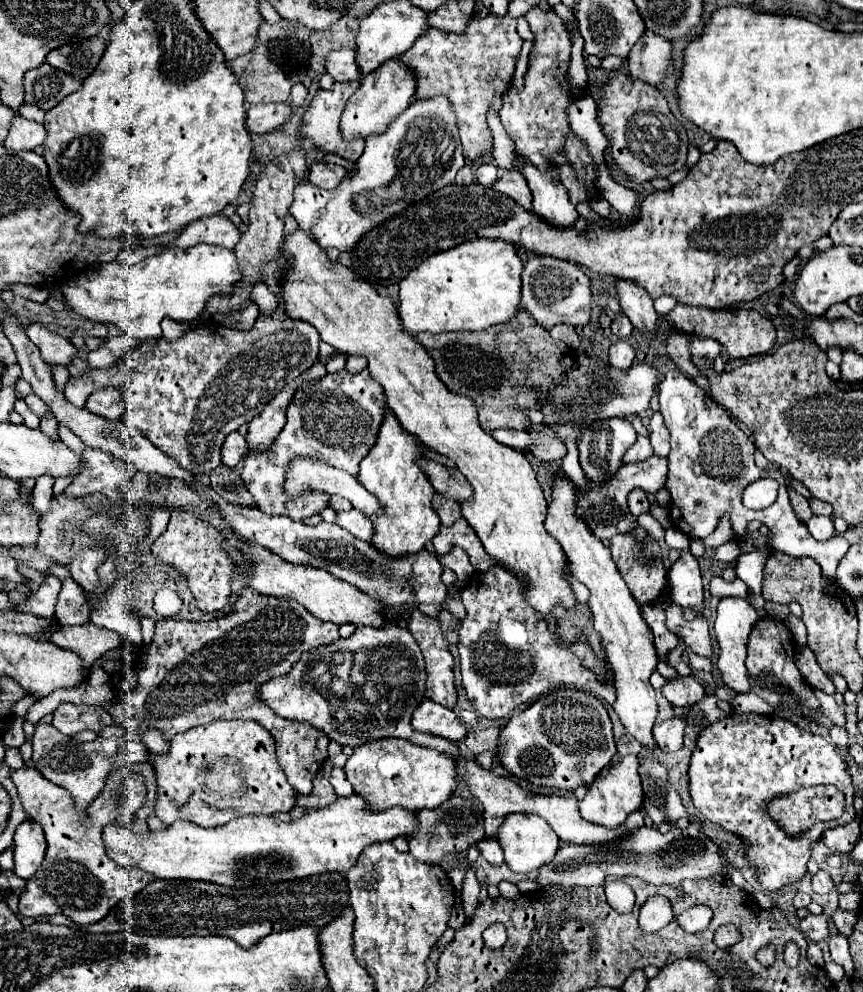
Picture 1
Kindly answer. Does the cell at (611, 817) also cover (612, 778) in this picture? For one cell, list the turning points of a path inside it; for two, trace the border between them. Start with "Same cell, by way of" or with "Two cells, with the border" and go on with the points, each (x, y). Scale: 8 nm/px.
Same cell, by way of (609, 800)

